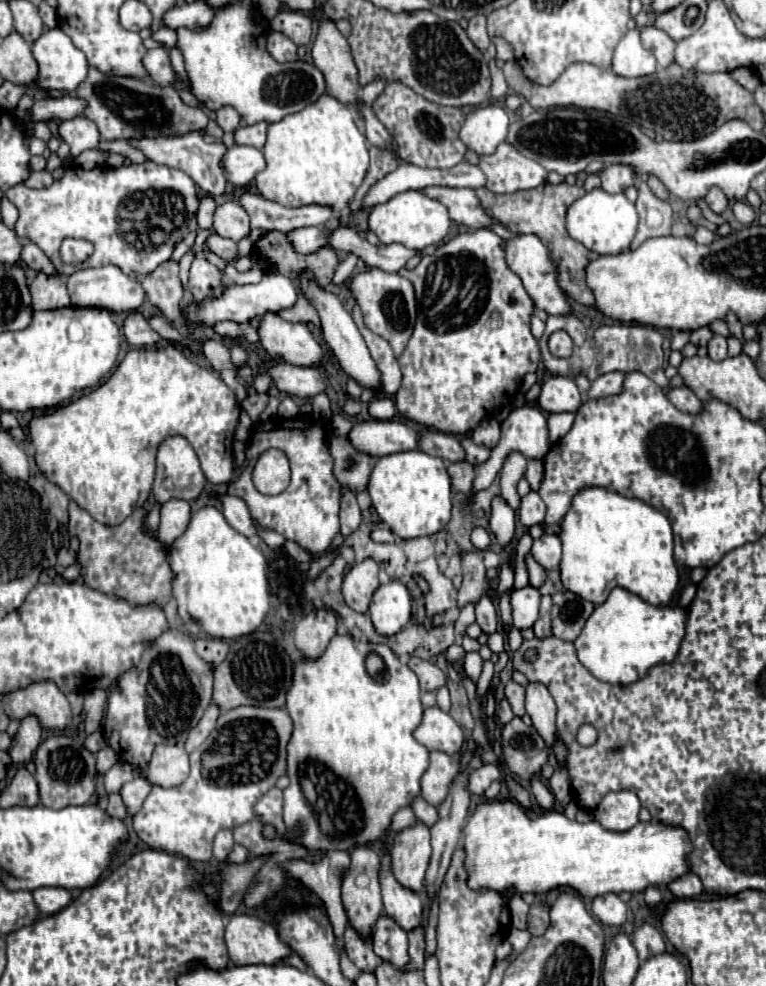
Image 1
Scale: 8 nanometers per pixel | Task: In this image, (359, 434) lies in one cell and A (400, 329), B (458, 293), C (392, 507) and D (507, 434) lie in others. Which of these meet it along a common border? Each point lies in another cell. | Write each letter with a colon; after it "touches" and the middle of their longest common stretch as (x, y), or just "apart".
A: apart
B: touches (410, 422)
C: touches (395, 452)
D: apart

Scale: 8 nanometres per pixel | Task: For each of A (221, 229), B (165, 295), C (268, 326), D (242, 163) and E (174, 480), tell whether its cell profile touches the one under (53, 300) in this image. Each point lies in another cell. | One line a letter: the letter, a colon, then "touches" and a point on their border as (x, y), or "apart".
A: apart
B: apart
C: apart
D: apart
E: apart

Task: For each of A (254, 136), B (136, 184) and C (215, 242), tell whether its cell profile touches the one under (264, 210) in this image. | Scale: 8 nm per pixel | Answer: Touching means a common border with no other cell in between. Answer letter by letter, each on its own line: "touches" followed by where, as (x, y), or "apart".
A: apart
B: apart
C: apart

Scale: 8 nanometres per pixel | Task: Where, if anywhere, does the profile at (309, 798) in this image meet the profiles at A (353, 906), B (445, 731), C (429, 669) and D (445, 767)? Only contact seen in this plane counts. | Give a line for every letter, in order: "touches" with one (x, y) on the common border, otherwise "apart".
A: touches (362, 844)
B: touches (416, 728)
C: touches (414, 674)
D: touches (422, 773)

